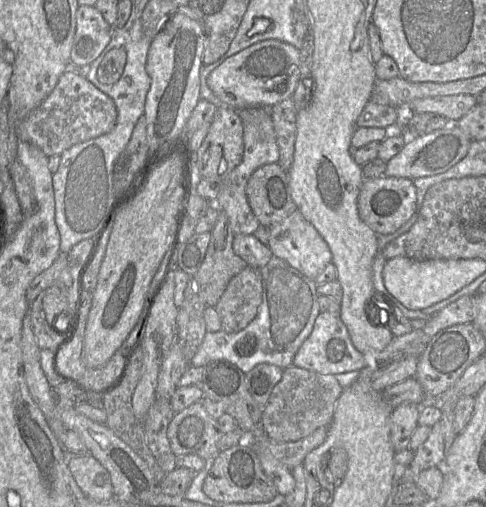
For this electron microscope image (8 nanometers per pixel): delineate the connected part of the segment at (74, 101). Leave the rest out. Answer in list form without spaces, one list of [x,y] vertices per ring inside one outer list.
[[[66,70],[47,98],[16,127],[16,135],[19,140],[35,145],[47,156],[61,155],[75,144],[110,132],[115,127],[116,120],[114,101],[77,72]]]

